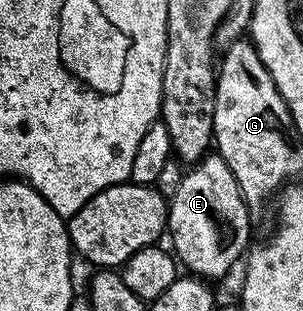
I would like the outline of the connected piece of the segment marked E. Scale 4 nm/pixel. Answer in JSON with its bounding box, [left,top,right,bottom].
[167,154,251,282]

